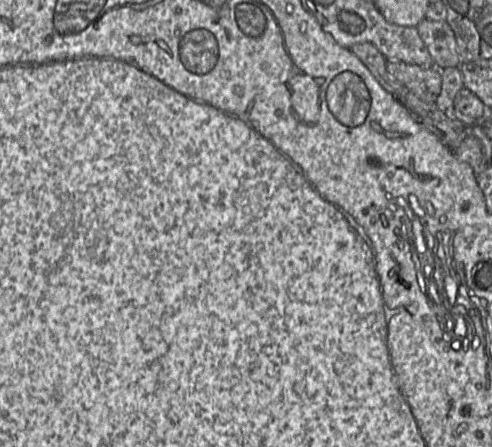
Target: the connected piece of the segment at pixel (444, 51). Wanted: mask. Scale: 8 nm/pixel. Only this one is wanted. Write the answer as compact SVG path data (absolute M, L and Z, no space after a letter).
M425 18L416 28L434 61L434 67L443 70L458 67L462 63L454 32L447 22Z

